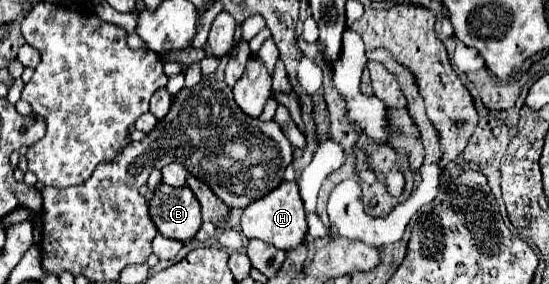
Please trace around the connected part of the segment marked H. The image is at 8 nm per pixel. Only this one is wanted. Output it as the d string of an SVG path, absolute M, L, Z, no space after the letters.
M285 181L279 185L279 189L271 191L271 195L265 195L265 197L253 201L251 205L247 205L241 215L241 231L247 239L267 241L281 251L291 251L297 245L301 245L307 235L307 221L305 221L303 201L299 199L297 183Z

